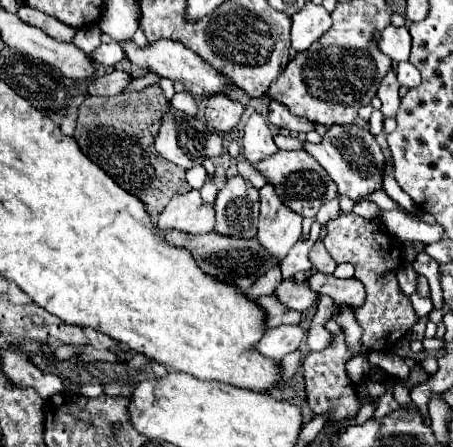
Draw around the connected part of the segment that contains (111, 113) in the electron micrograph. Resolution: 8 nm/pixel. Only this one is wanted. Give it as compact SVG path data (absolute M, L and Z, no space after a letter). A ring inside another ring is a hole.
M159 85L145 87L143 91L125 91L115 97L89 97L79 107L75 139L81 151L109 173L125 191L137 195L149 215L155 219L169 199L179 193L191 191L185 181L185 169L163 159L155 151L155 135L167 109L167 99Z

